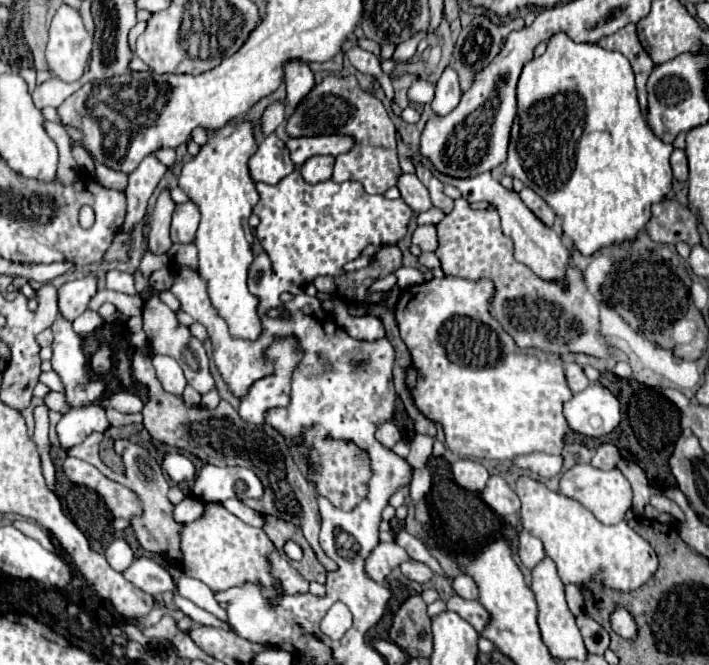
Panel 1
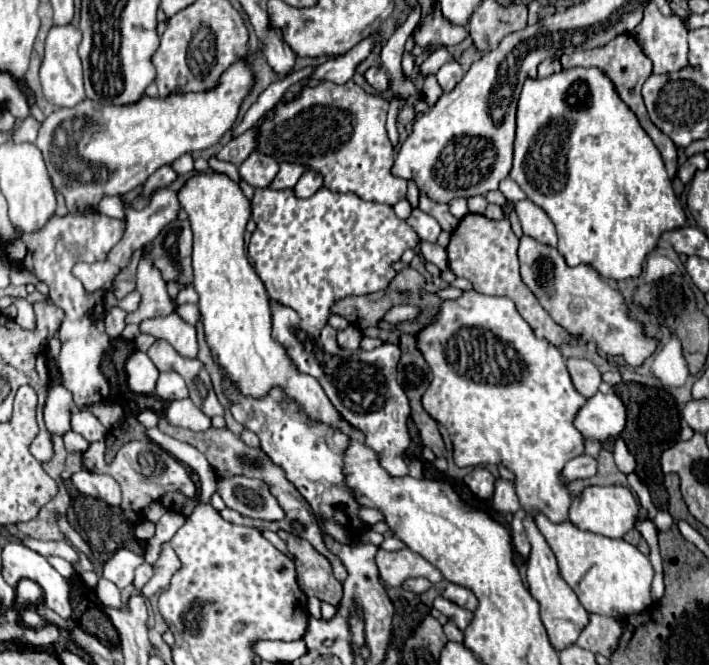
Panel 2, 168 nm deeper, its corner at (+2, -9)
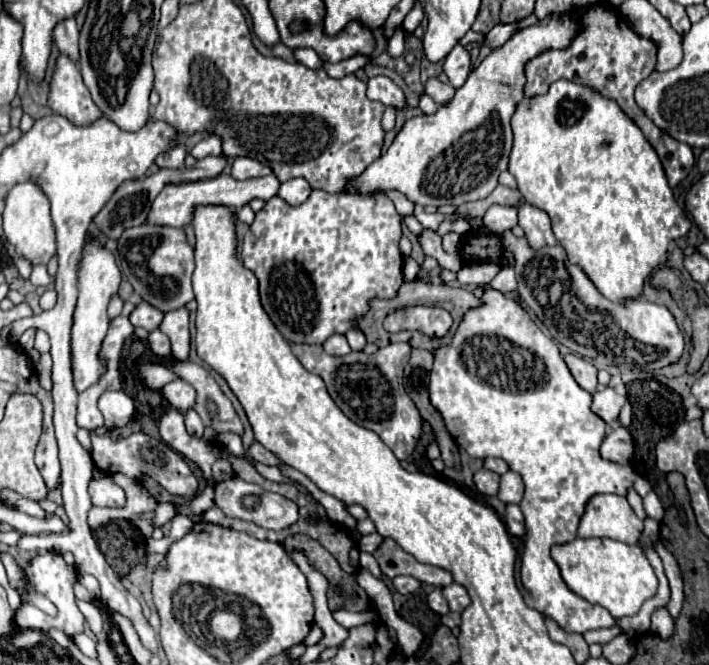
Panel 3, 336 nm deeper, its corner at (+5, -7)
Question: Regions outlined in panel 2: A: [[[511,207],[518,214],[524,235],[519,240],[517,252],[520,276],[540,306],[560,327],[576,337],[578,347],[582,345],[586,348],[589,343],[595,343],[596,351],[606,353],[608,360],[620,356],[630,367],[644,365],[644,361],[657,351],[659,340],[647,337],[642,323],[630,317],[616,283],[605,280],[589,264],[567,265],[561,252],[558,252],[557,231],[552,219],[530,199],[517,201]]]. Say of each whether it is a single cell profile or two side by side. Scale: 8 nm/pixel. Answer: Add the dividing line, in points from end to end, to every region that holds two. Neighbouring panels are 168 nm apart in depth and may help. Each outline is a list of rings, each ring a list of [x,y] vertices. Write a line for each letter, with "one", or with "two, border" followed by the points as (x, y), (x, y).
A: two, border (524, 235), (540, 242), (556, 248)

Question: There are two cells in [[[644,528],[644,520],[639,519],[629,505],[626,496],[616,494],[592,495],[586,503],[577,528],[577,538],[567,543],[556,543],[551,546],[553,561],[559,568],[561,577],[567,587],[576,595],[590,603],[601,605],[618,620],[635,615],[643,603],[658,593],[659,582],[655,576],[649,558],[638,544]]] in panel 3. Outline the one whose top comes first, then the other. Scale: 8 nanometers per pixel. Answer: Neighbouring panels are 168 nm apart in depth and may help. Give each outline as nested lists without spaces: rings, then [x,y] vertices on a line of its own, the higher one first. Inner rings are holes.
[[[596,494],[586,503],[577,535],[580,538],[608,538],[638,544],[643,528],[644,520],[633,512],[626,496]]]
[[[577,536],[576,539],[567,543],[553,544],[551,555],[559,568],[563,581],[573,593],[587,599],[590,603],[601,605],[618,620],[638,613],[643,603],[658,593],[659,582],[655,576],[655,570],[640,544],[622,543],[622,541],[608,538],[580,538]]]

